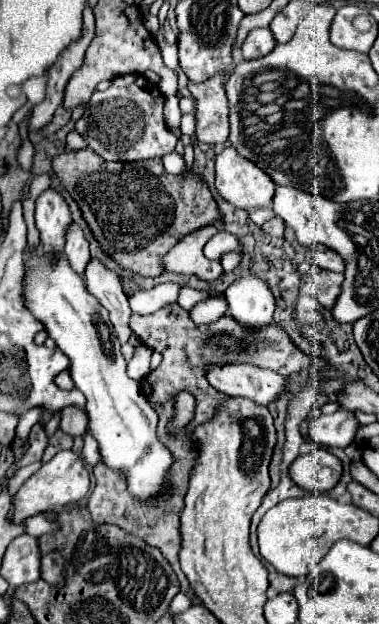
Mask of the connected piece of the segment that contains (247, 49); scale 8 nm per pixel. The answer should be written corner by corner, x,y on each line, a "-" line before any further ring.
254,28
242,44
242,56
246,60
254,60
258,56
266,56
268,52
272,52
274,46
276,46
276,40
270,28

